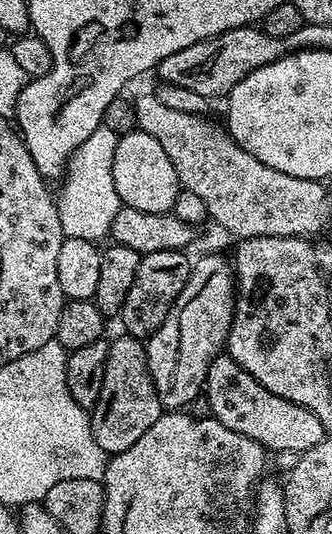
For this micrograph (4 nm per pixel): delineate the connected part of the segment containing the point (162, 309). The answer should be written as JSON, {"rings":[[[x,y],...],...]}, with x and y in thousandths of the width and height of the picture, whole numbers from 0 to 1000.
{"rings":[[[476,468],[425,478],[416,513],[404,513],[392,551],[380,551],[380,566],[355,594],[358,605],[373,605],[370,620],[383,627],[449,633],[488,610],[575,513],[578,496],[554,478],[551,470],[524,468]]]}

